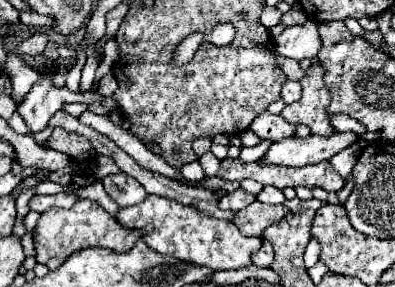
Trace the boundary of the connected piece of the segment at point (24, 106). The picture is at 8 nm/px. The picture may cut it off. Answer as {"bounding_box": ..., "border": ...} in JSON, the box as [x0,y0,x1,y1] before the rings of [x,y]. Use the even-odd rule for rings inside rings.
{"bounding_box":[17,79,103,133],"border":[[[41,79],[17,105],[17,113],[23,117],[27,127],[33,127],[33,133],[39,133],[47,127],[49,119],[63,107],[63,103],[73,103],[73,101],[91,105],[91,103],[103,103],[103,97],[95,91],[71,93],[67,87],[57,89],[53,87],[51,79]]]}

